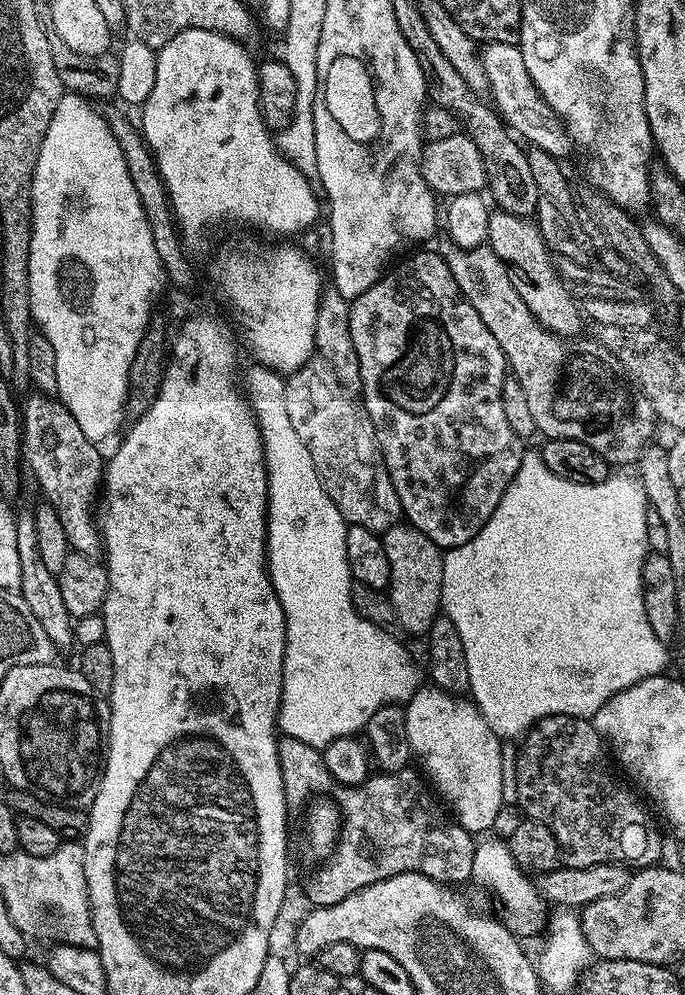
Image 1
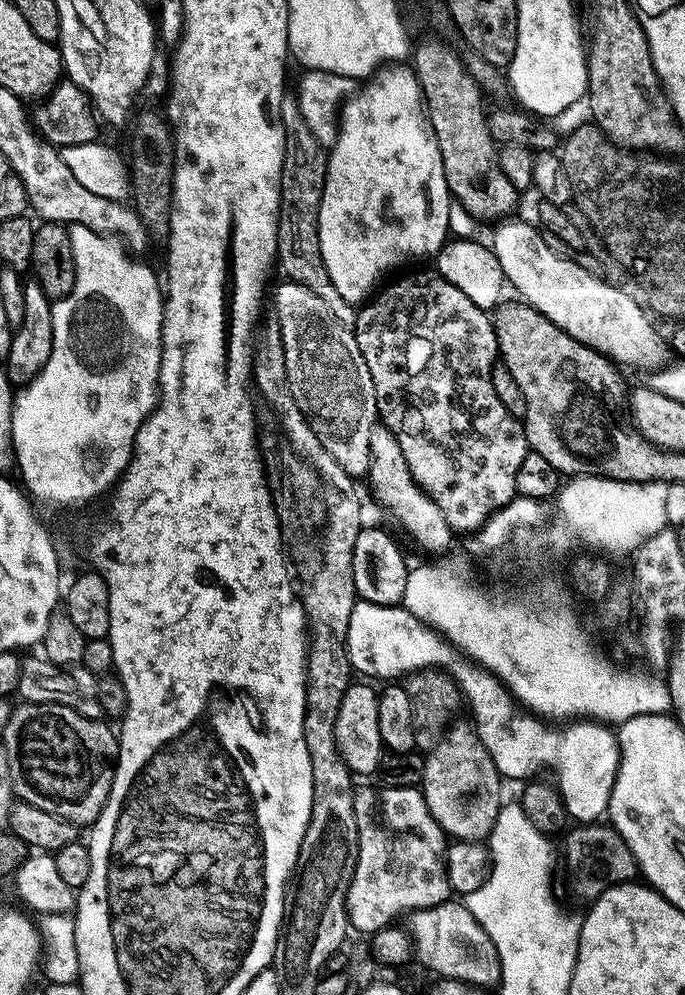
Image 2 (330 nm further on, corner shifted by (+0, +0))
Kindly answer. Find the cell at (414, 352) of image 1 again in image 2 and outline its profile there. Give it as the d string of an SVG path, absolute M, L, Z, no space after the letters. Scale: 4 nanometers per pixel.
M435 271L416 272L413 276L404 276L397 284L392 284L388 289L377 291L357 311L354 325L358 350L362 350L362 358L366 358L366 366L370 366L370 378L374 378L374 394L376 395L376 410L378 420L383 427L394 434L398 446L402 446L402 458L406 458L406 466L410 466L410 474L414 482L424 493L432 499L434 506L442 510L442 518L456 534L471 534L480 531L484 524L494 513L500 511L509 504L511 500L517 499L516 479L518 478L518 466L522 466L522 458L530 450L528 439L524 433L524 426L521 421L515 420L502 406L498 394L494 394L494 382L492 381L492 368L498 362L496 351L496 331L492 328L492 316L485 309L474 306L458 286L446 282Z

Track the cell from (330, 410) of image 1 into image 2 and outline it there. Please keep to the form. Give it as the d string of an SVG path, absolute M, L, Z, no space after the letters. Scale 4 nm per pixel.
M283 283L276 288L276 310L274 310L274 316L281 324L282 343L286 354L286 378L289 380L290 392L298 404L298 408L305 416L310 430L317 436L321 447L329 452L330 458L334 462L338 462L338 465L341 466L348 476L353 478L359 478L359 476L360 478L367 477L368 468L372 465L372 432L378 426L378 413L376 410L376 395L374 394L374 378L370 378L370 366L366 366L366 358L362 358L362 350L358 350L356 333L352 328L342 326L342 322L338 322L338 318L334 318L334 314L330 314L330 306L326 306L326 302L322 302L322 298L318 298L318 294L314 294L312 290L306 290L306 286L301 284Z

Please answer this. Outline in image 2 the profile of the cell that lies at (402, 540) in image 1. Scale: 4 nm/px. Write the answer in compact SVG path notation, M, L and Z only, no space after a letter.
M377 426L372 432L372 465L368 468L367 483L372 483L372 492L382 507L388 508L392 520L424 552L447 553L452 547L454 533L442 518L442 510L414 482L406 458L402 458L402 446L390 434L390 430Z

